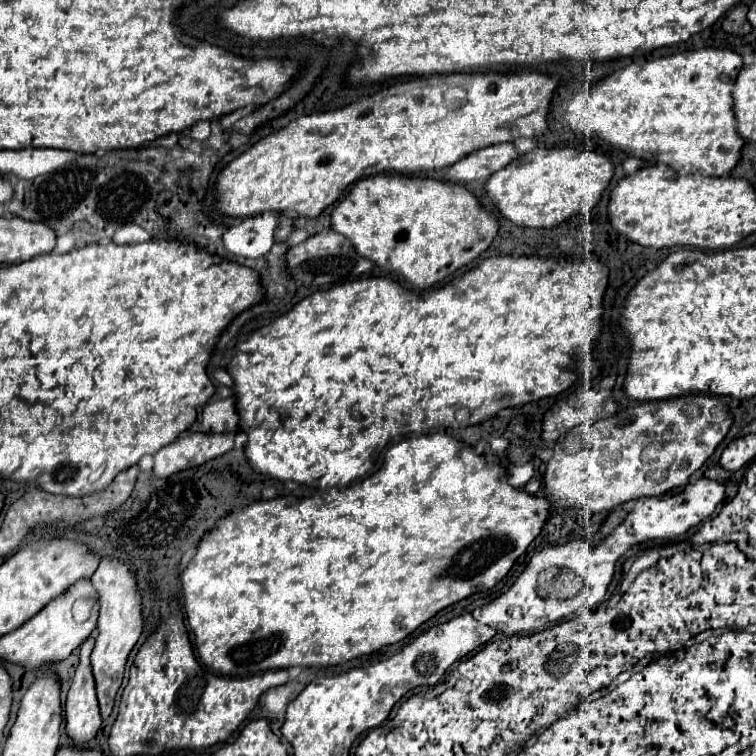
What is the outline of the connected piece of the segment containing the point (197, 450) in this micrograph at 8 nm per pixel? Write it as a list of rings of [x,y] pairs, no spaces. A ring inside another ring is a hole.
[[[193,433],[185,439],[177,439],[171,445],[163,447],[153,455],[153,475],[155,477],[169,477],[183,469],[195,465],[203,465],[227,451],[233,449],[233,433],[231,435],[205,435]]]

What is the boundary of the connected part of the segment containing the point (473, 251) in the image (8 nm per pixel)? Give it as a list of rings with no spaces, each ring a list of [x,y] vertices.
[[[383,173],[359,179],[349,189],[349,193],[339,199],[337,207],[331,211],[331,229],[347,237],[355,251],[361,257],[373,261],[375,267],[403,277],[405,283],[413,289],[427,289],[483,253],[497,233],[497,221],[467,189],[457,183]]]

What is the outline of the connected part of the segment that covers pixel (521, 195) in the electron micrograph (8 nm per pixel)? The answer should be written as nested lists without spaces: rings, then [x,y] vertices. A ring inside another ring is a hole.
[[[533,149],[527,155],[519,155],[507,167],[493,173],[485,181],[485,193],[497,211],[513,221],[515,225],[525,227],[553,227],[565,219],[569,219],[577,211],[587,211],[597,205],[603,189],[607,187],[609,179],[613,177],[613,163],[597,153],[597,151],[577,151],[577,149]]]

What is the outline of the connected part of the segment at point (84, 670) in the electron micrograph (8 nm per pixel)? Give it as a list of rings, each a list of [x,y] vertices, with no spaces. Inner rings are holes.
[[[95,635],[87,637],[81,643],[81,653],[79,653],[81,663],[77,667],[65,703],[65,721],[67,721],[65,729],[75,745],[95,739],[103,723],[99,715],[99,703],[95,697],[93,673],[89,667],[89,655],[93,651],[93,645],[95,645]]]

